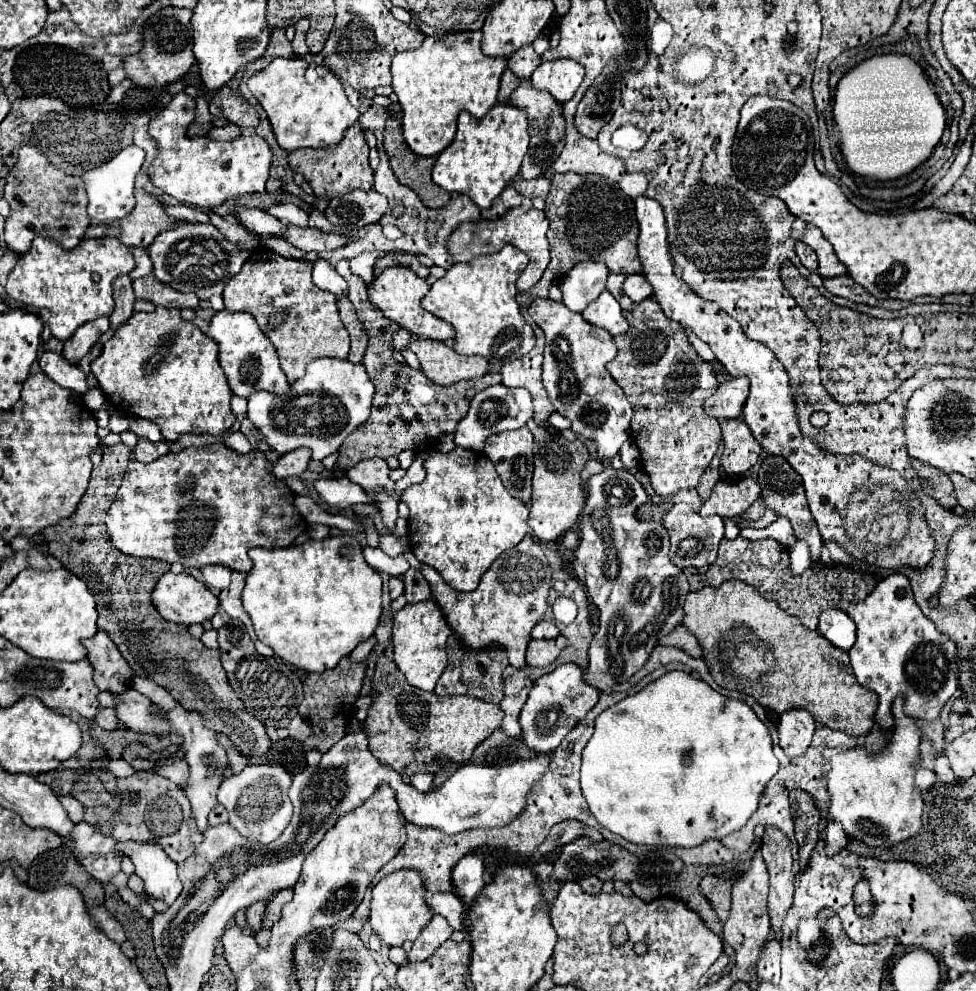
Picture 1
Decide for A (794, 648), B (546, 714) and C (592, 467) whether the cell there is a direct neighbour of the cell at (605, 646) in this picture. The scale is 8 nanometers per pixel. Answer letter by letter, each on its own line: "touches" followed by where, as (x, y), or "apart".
A: touches (683, 607)
B: touches (588, 683)
C: touches (592, 475)

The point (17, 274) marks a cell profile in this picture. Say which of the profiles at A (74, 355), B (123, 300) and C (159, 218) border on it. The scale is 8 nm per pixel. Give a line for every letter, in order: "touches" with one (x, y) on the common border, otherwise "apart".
A: touches (84, 323)
B: touches (113, 293)
C: touches (110, 236)

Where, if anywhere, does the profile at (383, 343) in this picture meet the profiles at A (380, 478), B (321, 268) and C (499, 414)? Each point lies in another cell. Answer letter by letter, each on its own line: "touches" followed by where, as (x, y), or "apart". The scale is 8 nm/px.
A: touches (366, 458)
B: touches (342, 278)
C: touches (470, 401)

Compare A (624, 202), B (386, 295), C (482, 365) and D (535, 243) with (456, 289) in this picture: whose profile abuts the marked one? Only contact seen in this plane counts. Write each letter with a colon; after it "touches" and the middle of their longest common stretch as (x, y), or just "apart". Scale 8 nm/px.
A: touches (516, 299)
B: touches (436, 316)
C: touches (469, 355)
D: touches (526, 265)

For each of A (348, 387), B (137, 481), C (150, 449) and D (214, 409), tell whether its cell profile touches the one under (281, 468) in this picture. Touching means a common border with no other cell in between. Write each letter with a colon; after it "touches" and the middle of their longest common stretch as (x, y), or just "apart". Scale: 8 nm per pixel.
A: touches (297, 448)
B: touches (273, 474)
C: apart
D: apart

